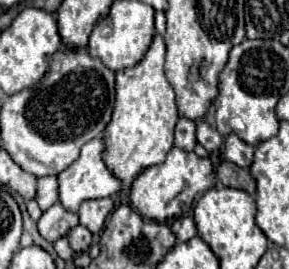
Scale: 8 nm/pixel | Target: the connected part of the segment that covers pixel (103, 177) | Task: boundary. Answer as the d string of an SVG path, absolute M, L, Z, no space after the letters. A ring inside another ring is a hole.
M93 138L93 142L87 142L81 148L81 156L77 158L77 162L73 162L69 168L65 168L59 174L59 200L69 212L77 212L77 208L83 200L107 198L107 196L113 196L121 190L121 180L103 162L103 152L105 152L103 138Z

